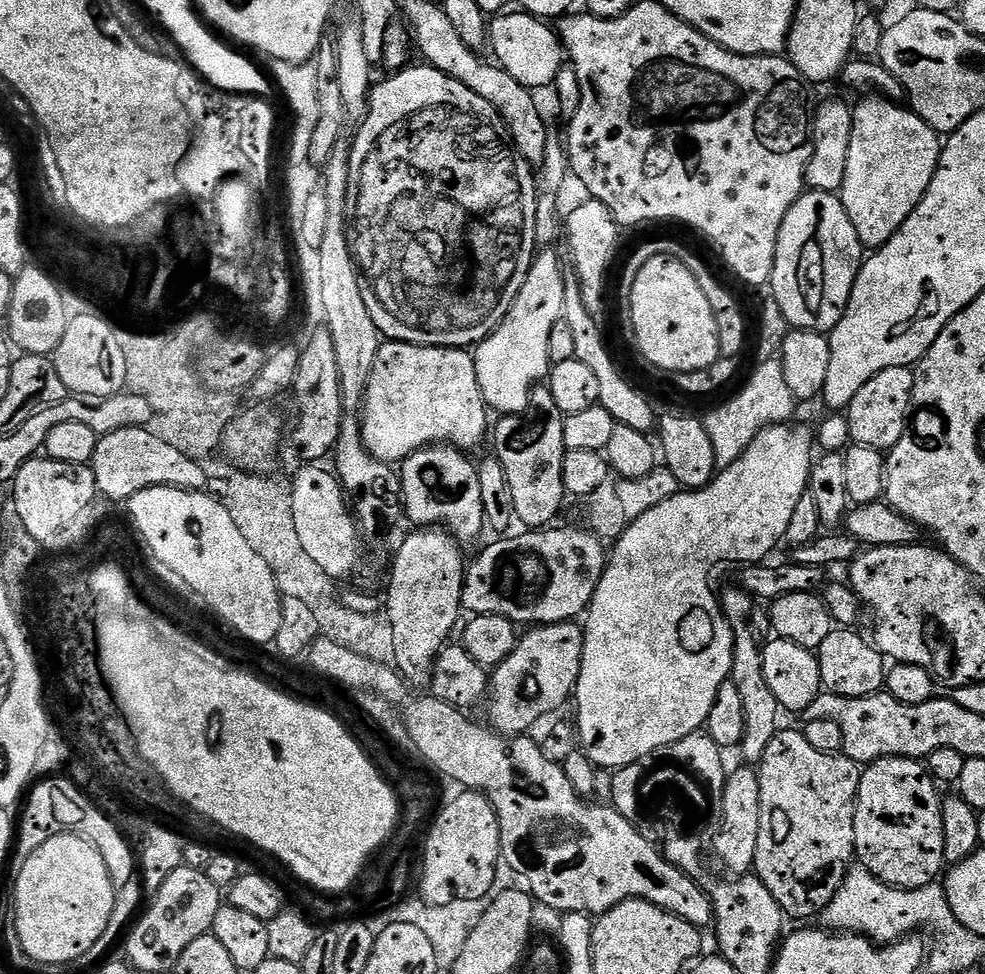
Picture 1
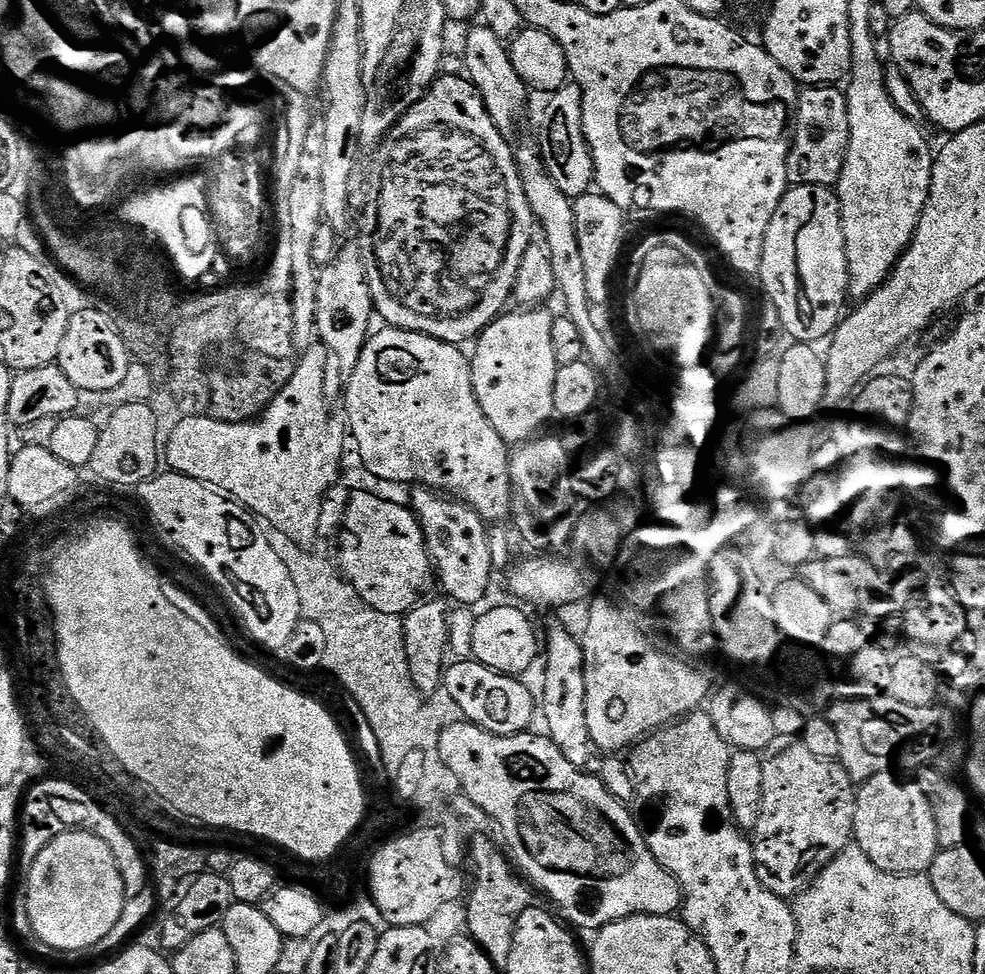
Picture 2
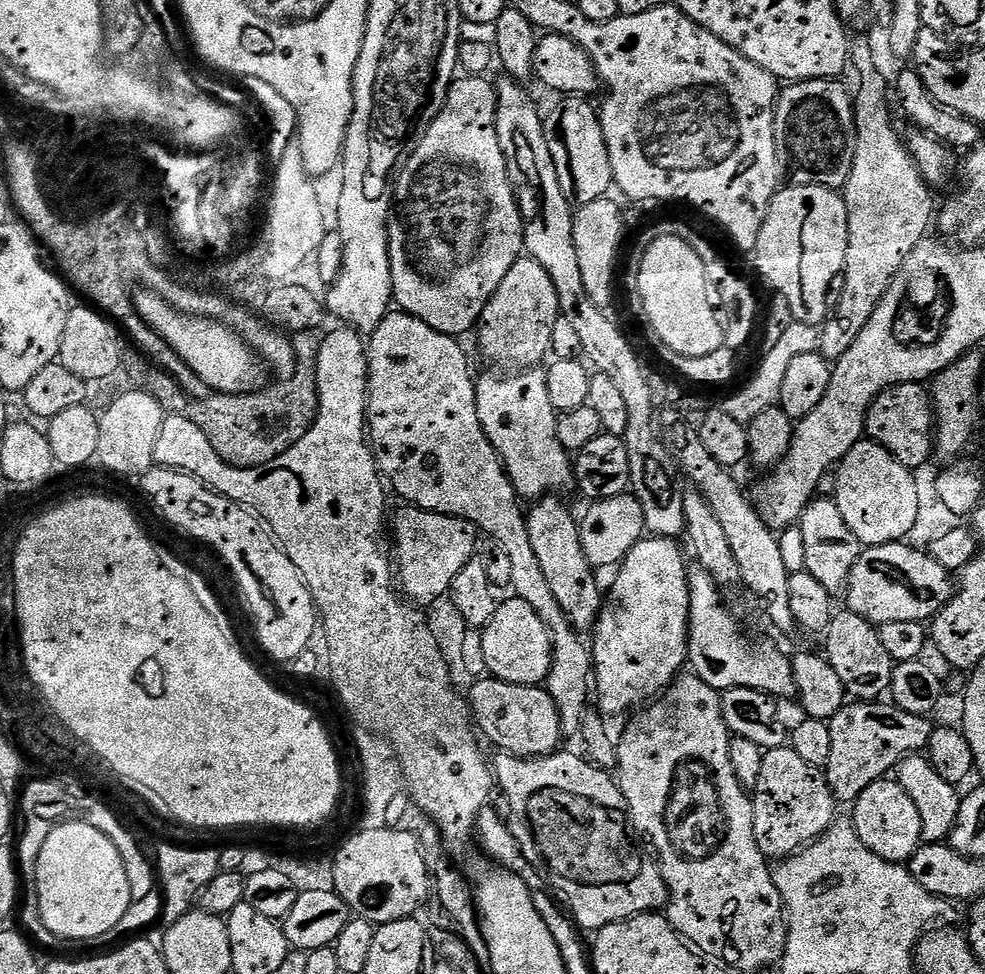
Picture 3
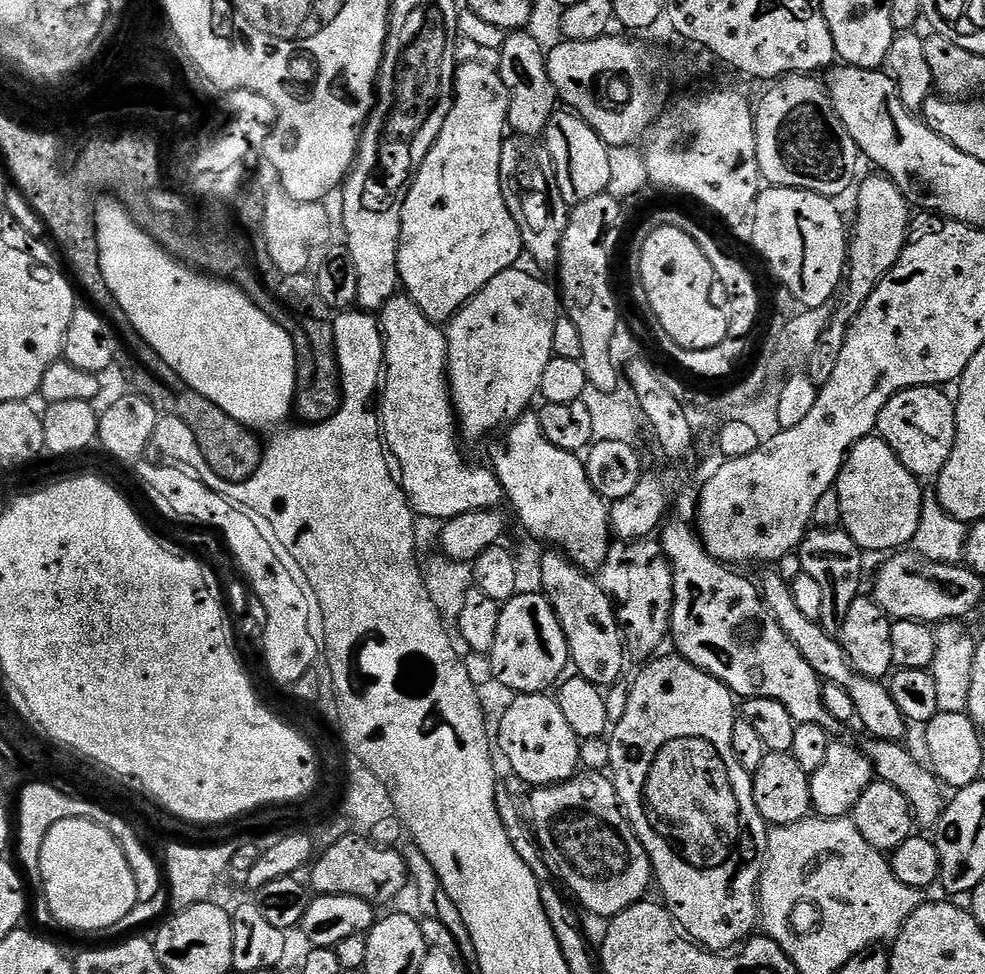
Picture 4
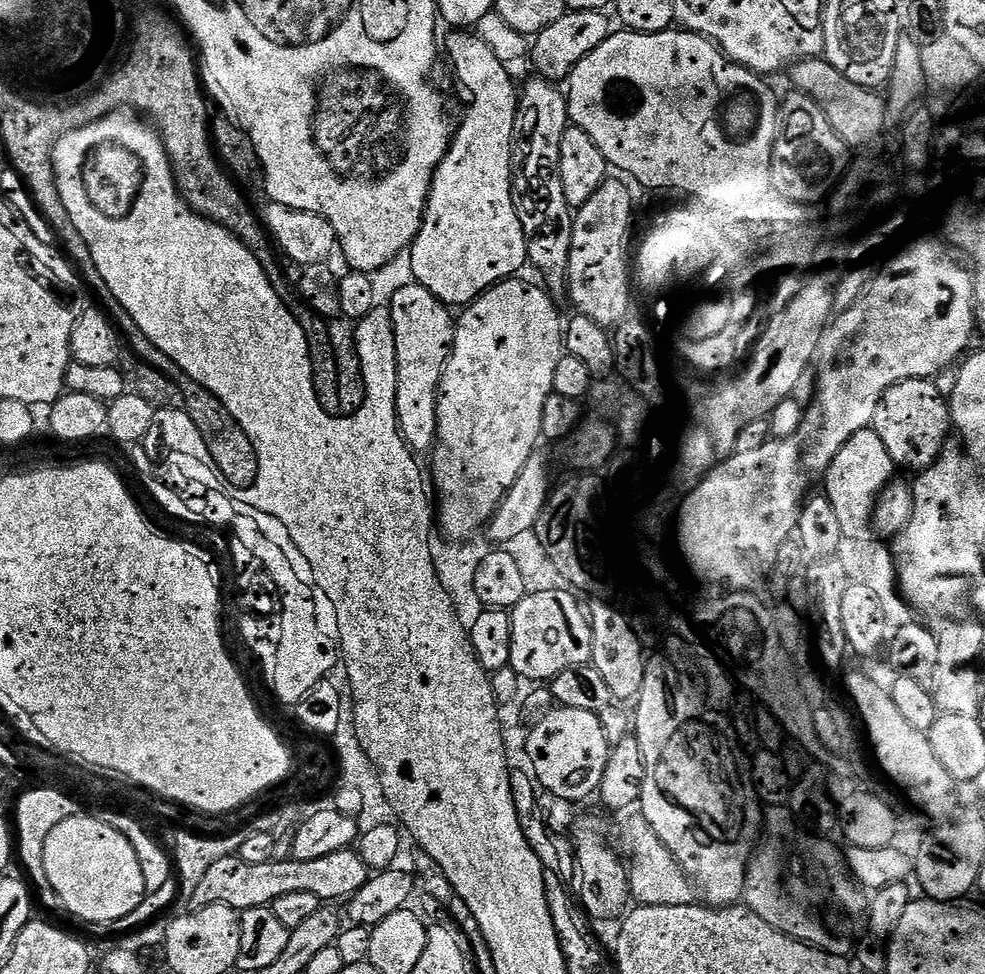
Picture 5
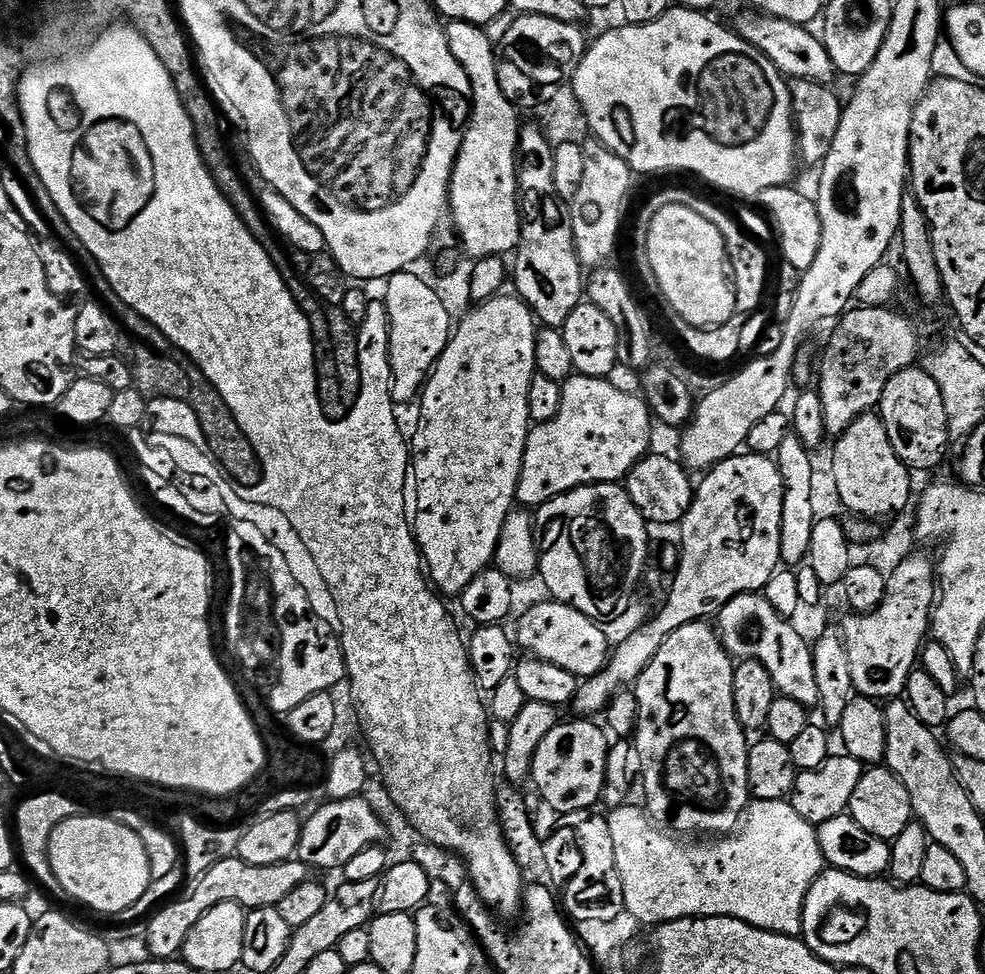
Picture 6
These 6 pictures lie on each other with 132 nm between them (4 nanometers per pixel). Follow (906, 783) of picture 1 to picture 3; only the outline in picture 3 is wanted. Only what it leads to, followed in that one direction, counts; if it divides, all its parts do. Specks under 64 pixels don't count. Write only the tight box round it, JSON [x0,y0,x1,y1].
[850,778,922,865]

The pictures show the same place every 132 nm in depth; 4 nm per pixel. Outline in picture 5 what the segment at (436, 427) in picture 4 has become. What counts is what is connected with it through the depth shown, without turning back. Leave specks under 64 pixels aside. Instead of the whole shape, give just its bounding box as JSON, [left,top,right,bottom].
[390,282,454,454]

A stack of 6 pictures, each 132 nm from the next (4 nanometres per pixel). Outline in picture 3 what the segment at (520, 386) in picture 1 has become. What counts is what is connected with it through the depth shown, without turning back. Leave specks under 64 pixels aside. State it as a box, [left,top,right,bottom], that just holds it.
[476,366,574,502]

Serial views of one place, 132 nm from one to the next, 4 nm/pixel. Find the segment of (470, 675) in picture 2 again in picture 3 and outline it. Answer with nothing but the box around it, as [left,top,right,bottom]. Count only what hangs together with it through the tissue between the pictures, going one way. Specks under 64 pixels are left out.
[470,678,561,758]

